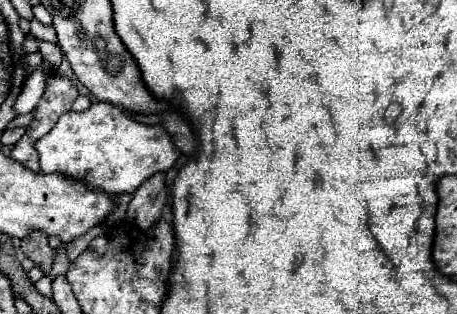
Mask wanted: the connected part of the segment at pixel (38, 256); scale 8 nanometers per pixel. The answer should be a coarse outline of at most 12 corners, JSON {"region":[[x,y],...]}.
{"region":[[39,232],[21,240],[21,250],[49,276],[55,252]]}

